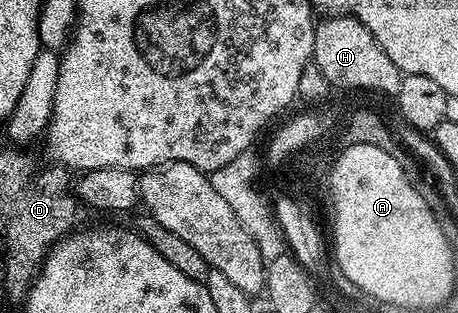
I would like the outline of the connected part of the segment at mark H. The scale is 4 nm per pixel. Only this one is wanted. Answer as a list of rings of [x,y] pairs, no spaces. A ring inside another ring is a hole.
[[[329,16],[317,23],[312,59],[333,89],[361,88],[370,94],[386,90],[391,98],[400,89],[402,74],[398,66],[386,58],[386,50],[378,46],[374,34],[370,34],[370,30],[353,16]]]

